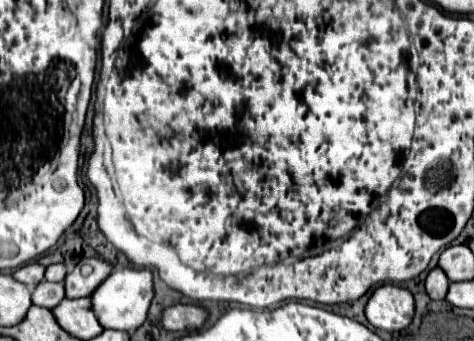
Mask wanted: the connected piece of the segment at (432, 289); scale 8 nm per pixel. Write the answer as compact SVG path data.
M434 267L426 277L426 293L430 295L430 299L444 299L448 293L448 287L450 287L450 281L446 273L440 267Z

